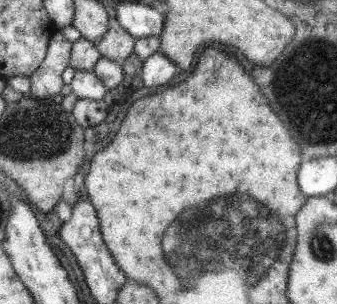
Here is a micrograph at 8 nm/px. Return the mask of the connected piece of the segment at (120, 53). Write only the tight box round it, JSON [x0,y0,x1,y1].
[94,17,135,63]

